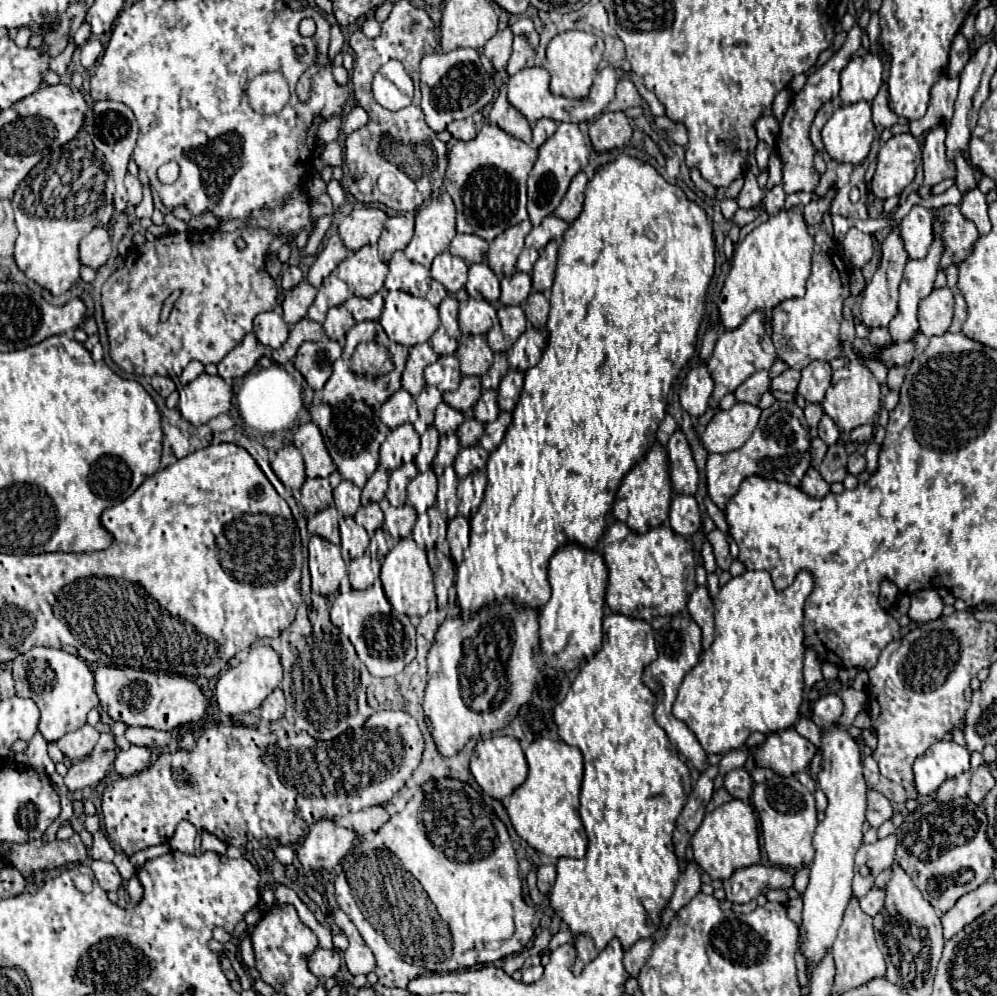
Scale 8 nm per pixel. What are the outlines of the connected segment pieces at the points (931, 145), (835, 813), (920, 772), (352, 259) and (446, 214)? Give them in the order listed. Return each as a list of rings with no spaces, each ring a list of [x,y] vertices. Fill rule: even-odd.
[[[936,125],[926,133],[924,147],[922,147],[922,159],[924,159],[924,185],[932,187],[940,183],[946,177],[956,175],[956,167],[946,159],[946,125]]]
[[[832,725],[830,731],[822,737],[822,771],[818,773],[818,787],[828,797],[828,807],[824,811],[824,821],[818,823],[814,835],[816,857],[812,861],[810,883],[802,895],[804,913],[802,913],[802,945],[800,953],[806,959],[810,969],[826,957],[836,941],[836,933],[842,925],[844,909],[852,897],[852,875],[854,875],[854,855],[862,845],[862,827],[866,813],[866,783],[862,777],[862,759],[860,747],[852,735],[838,725]]]
[[[938,741],[914,761],[916,791],[922,797],[932,795],[946,779],[958,777],[970,769],[970,753],[954,741]]]
[[[366,245],[350,253],[338,265],[338,277],[358,297],[372,297],[384,287],[388,265],[382,261],[378,247]]]
[[[442,193],[416,213],[414,237],[404,249],[404,255],[410,261],[430,267],[436,255],[448,251],[448,245],[454,235],[456,235],[454,203],[452,197],[448,197],[448,193]]]

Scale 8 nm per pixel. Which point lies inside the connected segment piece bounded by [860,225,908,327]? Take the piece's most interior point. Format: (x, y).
(878, 303)

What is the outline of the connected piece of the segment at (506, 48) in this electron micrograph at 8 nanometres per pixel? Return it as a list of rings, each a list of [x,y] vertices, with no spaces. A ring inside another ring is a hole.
[[[506,27],[504,31],[498,31],[498,33],[484,45],[484,55],[490,59],[490,63],[492,63],[492,67],[494,67],[496,71],[506,69],[506,63],[508,63],[508,59],[510,59],[510,55],[512,55],[512,39],[514,39],[514,35],[512,35],[510,27]]]

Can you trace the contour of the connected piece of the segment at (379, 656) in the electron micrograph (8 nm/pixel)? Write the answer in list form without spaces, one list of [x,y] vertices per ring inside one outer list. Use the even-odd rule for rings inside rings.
[[[380,581],[366,591],[340,593],[330,609],[330,621],[350,639],[360,661],[374,677],[398,675],[416,657],[416,629],[406,615],[400,615],[388,603]]]

